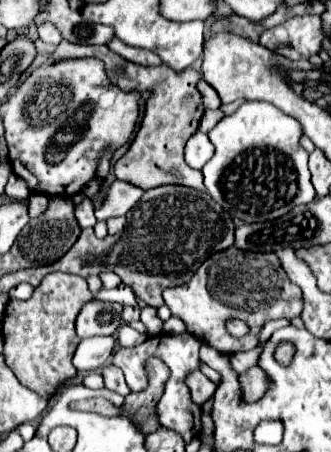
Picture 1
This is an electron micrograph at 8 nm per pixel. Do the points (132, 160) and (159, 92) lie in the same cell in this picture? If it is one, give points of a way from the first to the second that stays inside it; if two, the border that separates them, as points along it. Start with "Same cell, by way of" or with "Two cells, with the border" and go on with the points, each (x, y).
Same cell, by way of (151, 127)

